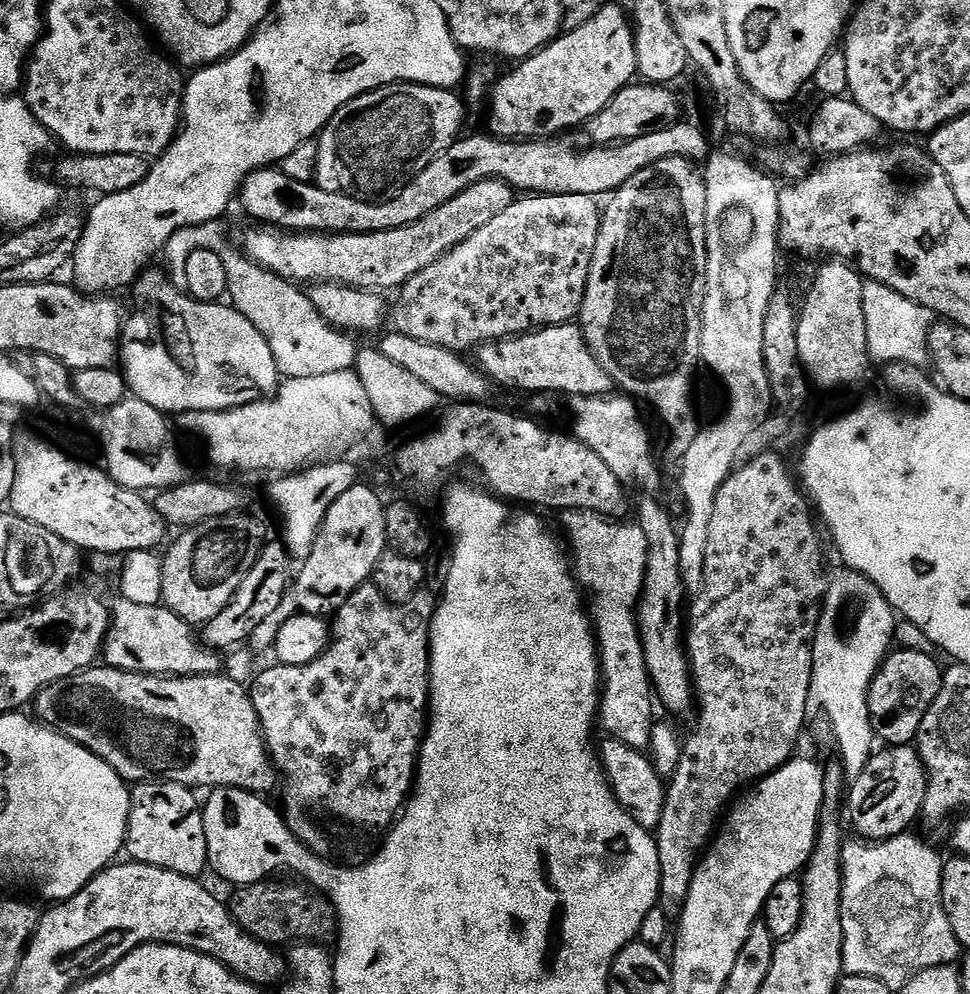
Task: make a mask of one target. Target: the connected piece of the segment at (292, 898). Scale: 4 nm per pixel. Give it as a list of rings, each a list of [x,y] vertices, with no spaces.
[[[269,878],[256,884],[237,887],[230,899],[230,911],[234,922],[263,944],[295,946],[302,943],[328,946],[337,939],[338,921],[336,907],[319,891],[309,891],[307,887],[296,884],[283,884],[283,879]]]

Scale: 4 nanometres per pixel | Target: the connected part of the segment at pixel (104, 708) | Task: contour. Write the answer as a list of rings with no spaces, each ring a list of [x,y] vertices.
[[[93,666],[85,672],[74,674],[70,678],[62,678],[50,686],[46,686],[36,695],[34,701],[34,716],[39,723],[52,728],[58,734],[70,738],[86,750],[90,750],[102,762],[106,762],[129,785],[138,784],[180,784],[193,790],[211,790],[213,788],[244,788],[247,792],[268,794],[272,787],[277,787],[278,773],[268,755],[264,744],[264,735],[260,729],[260,719],[254,710],[249,689],[243,684],[232,681],[225,674],[205,674],[203,676],[149,676],[142,672],[123,672],[107,666]]]

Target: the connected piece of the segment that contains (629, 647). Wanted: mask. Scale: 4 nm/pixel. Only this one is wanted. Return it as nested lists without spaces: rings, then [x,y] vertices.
[[[564,512],[562,518],[568,531],[567,547],[574,561],[574,575],[579,587],[592,595],[590,619],[596,633],[602,677],[599,723],[602,728],[604,724],[611,739],[620,740],[631,748],[647,749],[654,725],[654,689],[637,630],[637,604],[647,568],[646,534],[636,522],[620,524],[624,522],[594,512]]]

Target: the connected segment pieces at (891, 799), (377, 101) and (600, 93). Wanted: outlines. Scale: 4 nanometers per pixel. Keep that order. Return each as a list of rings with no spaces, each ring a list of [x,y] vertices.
[[[888,746],[883,749],[885,752],[877,751],[872,761],[858,774],[856,780],[851,781],[850,791],[846,796],[846,804],[852,807],[852,820],[856,823],[857,837],[868,842],[878,840],[889,840],[895,836],[905,835],[908,828],[922,816],[926,790],[928,789],[928,774],[924,764],[920,761],[920,753],[912,746]]]
[[[389,84],[342,106],[318,137],[315,184],[371,204],[400,196],[461,135],[465,101],[456,94],[425,84]]]
[[[608,2],[605,3],[602,10],[598,10],[598,14],[594,14],[594,18],[590,18],[590,22],[586,22],[586,26],[578,26],[578,30],[573,32],[564,32],[556,37],[551,44],[547,44],[541,52],[535,52],[534,55],[529,56],[526,60],[521,60],[515,65],[516,68],[509,76],[504,76],[495,81],[494,87],[490,92],[490,101],[492,100],[492,129],[491,135],[508,141],[515,142],[531,142],[533,140],[542,140],[545,138],[556,138],[567,128],[576,128],[584,126],[589,120],[595,118],[602,109],[607,107],[609,102],[619,94],[622,89],[633,83],[634,77],[637,75],[636,70],[636,33],[632,31],[632,21],[626,15],[619,3]]]

